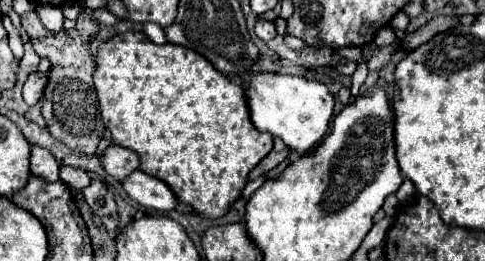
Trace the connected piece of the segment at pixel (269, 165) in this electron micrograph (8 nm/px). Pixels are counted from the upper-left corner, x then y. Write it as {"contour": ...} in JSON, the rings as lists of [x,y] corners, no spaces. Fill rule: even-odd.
{"contour":[[[275,139],[275,147],[273,147],[273,151],[251,171],[251,175],[249,175],[249,179],[257,179],[259,175],[265,175],[267,171],[271,171],[273,167],[277,167],[279,163],[283,163],[285,159],[287,159],[287,155],[291,153],[291,149],[281,141],[281,139]]]}

